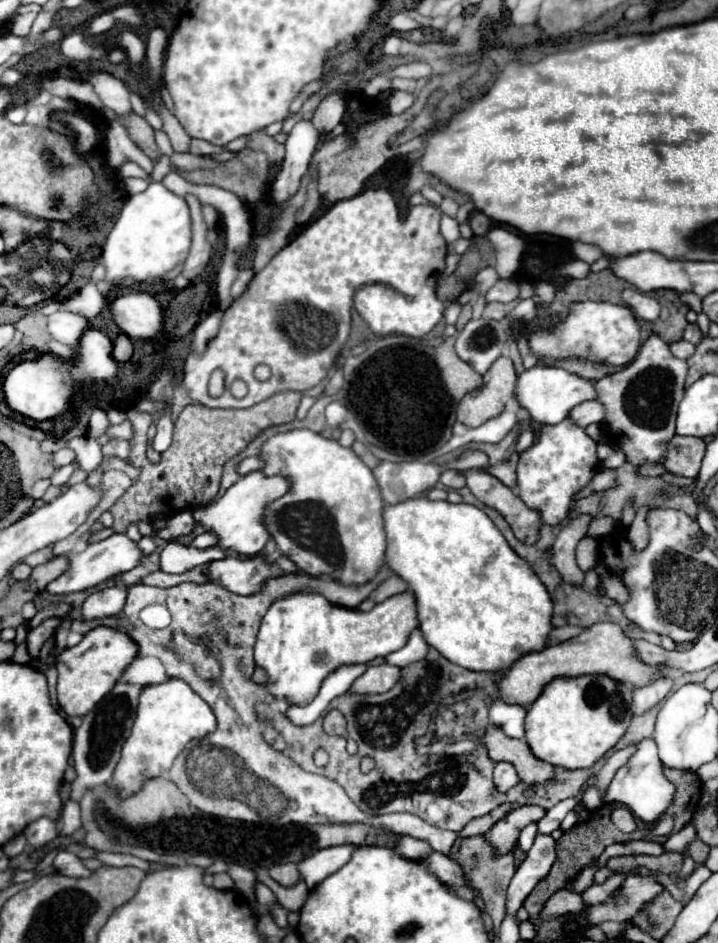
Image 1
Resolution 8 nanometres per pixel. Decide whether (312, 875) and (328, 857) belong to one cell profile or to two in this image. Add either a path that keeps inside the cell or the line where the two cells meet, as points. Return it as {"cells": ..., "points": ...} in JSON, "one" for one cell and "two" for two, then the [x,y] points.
{"cells":"one","points":[[321,866]]}

